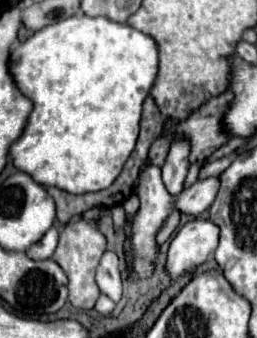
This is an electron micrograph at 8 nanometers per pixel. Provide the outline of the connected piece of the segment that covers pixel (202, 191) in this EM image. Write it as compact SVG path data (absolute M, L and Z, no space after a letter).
M206 177L198 179L190 187L186 187L178 197L176 197L176 207L186 213L186 215L202 215L216 199L216 193L220 189L220 179L218 177Z

